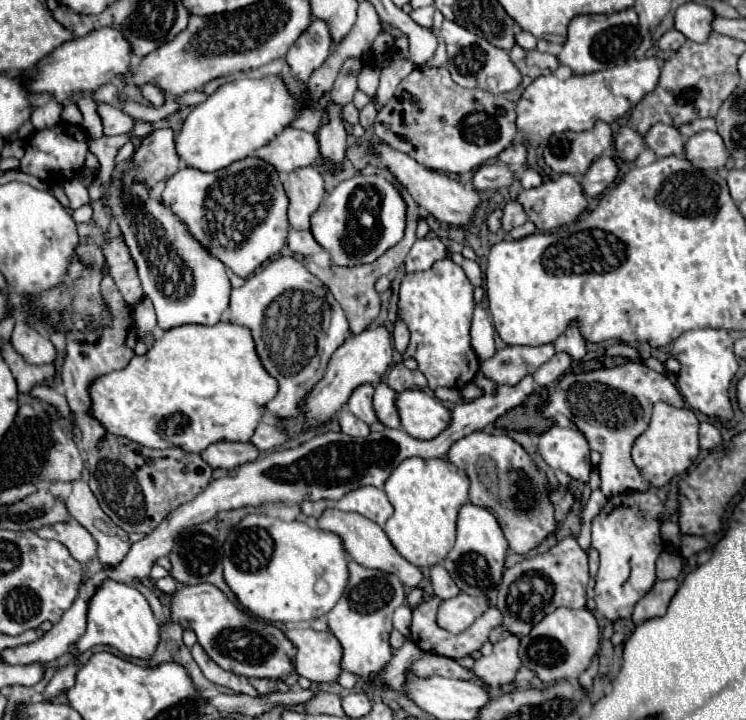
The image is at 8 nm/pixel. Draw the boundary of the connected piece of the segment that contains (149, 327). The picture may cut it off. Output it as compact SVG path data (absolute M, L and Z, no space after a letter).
M141 299L135 307L133 307L133 313L135 313L135 323L137 323L137 335L143 343L151 345L155 341L155 311L153 311L153 303L149 303L149 299Z

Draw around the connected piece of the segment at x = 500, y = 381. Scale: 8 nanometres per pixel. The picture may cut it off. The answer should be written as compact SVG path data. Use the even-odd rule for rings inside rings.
M553 345L539 347L503 347L491 359L481 361L481 371L497 385L515 387L523 377L533 375L543 363L555 355Z

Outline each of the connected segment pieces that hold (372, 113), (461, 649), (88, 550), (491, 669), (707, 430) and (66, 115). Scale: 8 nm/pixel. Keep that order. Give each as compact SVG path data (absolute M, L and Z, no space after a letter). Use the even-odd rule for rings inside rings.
M369 103L367 107L363 107L363 109L361 109L361 125L363 125L365 129L373 127L373 123L375 123L375 117L377 117L375 103Z
M431 597L427 601L423 601L421 605L415 607L413 611L413 623L411 623L411 639L417 647L421 647L423 651L427 653L437 653L437 655L443 655L443 657L449 657L449 659L461 659L461 657L467 657L471 655L473 651L479 651L483 647L483 643L489 639L489 633L501 625L503 621L503 615L499 613L497 607L489 607L467 631L463 631L461 635L453 635L441 627L437 627L437 621L435 621L435 613L437 613L437 607L439 607L441 599L437 597Z
M75 519L35 529L35 533L41 539L55 539L63 543L79 563L87 563L97 555L95 553L97 543L93 543L93 537L89 535L89 531L85 531L85 527L81 527Z
M507 635L493 645L493 653L489 657L479 657L471 671L487 685L499 687L511 683L521 667L517 651L519 651L519 637Z
M709 421L701 423L699 443L701 443L701 449L707 449L707 451L711 451L717 445L721 445L721 433L719 433L719 429L713 423L709 423Z
M68 100L64 104L64 108L62 111L62 119L70 125L75 125L75 126L81 125L83 117L73 100Z

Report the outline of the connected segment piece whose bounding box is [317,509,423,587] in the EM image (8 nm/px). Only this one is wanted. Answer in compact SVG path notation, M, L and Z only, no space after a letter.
M325 509L323 515L317 519L317 527L323 529L323 531L337 533L343 539L347 553L357 563L361 563L363 567L371 567L371 569L379 569L379 571L389 571L389 573L397 575L407 587L417 587L421 583L423 575L421 575L419 567L411 565L407 559L403 559L399 555L399 551L389 541L387 533L375 521L371 521L371 519L367 519L367 517L359 515L359 513L343 513L339 509Z

